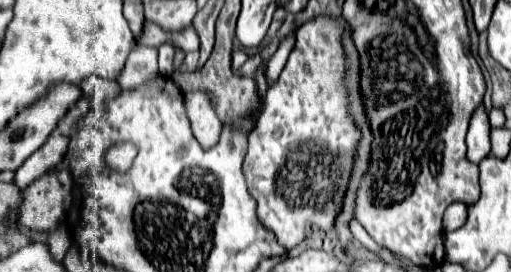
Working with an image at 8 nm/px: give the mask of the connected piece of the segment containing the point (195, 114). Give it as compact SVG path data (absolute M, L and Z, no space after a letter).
M189 92L185 94L187 116L191 120L191 130L197 142L203 148L211 148L219 142L221 122L215 118L215 110L211 110L211 102L203 92Z

